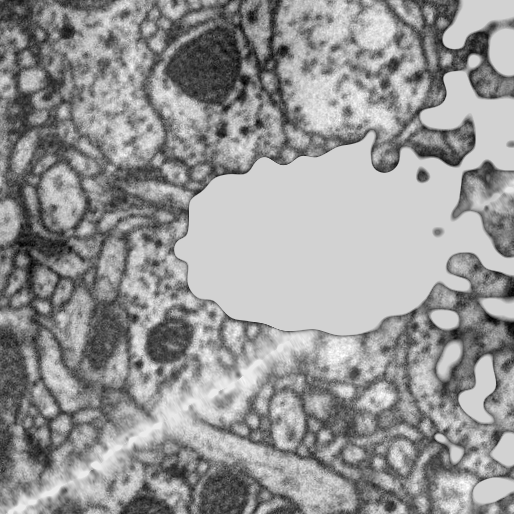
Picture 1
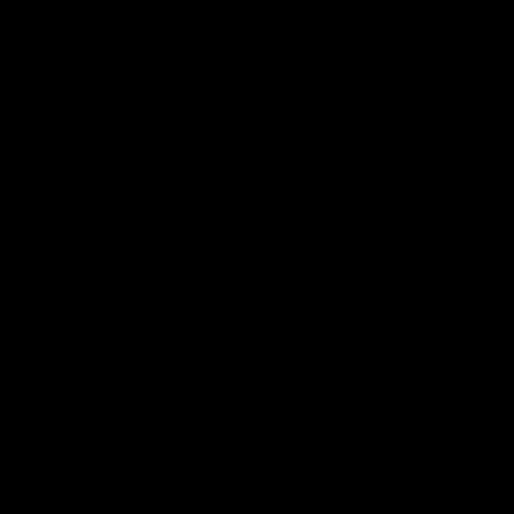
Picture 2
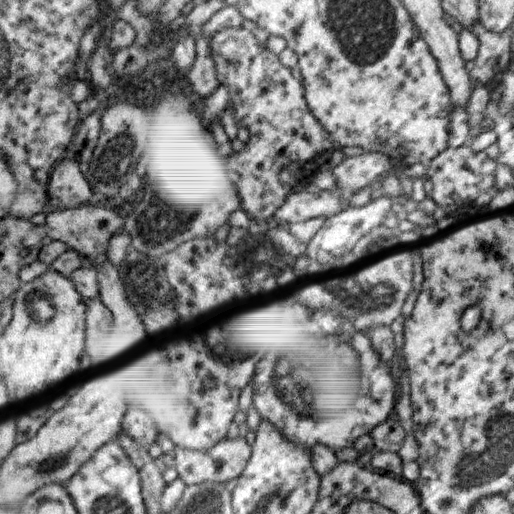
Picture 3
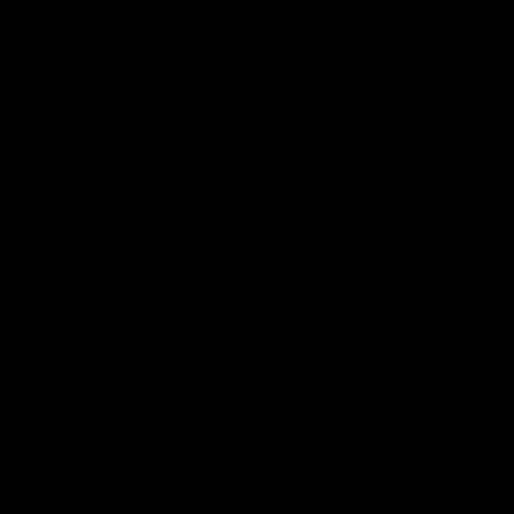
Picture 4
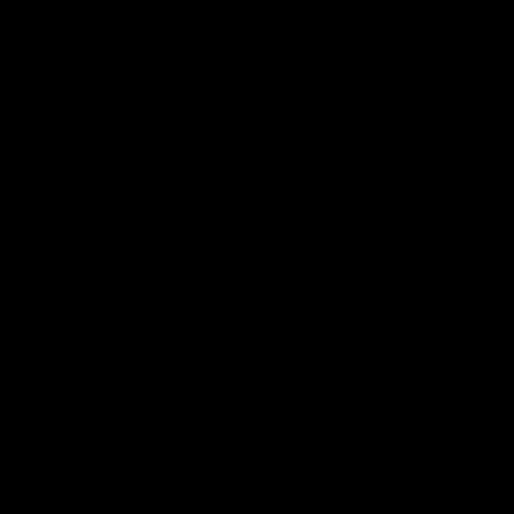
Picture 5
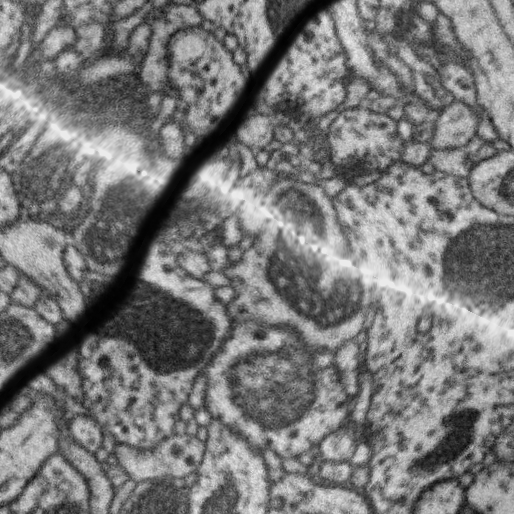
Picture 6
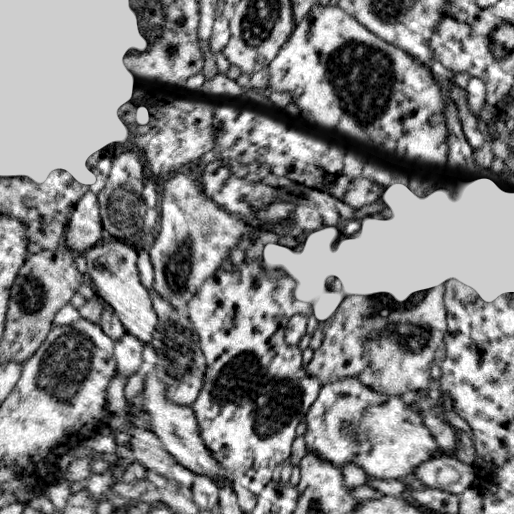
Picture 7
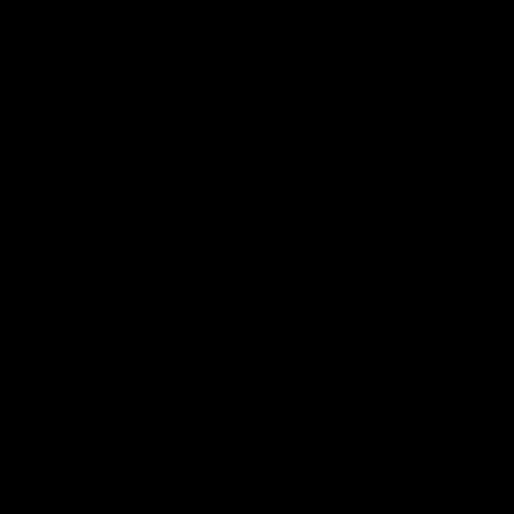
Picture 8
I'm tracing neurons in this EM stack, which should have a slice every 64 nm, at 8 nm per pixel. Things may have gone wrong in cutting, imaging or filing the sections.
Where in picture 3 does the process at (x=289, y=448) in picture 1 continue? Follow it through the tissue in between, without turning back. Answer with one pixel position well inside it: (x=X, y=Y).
(x=275, y=499)

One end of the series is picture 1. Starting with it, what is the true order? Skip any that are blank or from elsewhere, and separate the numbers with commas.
1, 7, 6, 3

